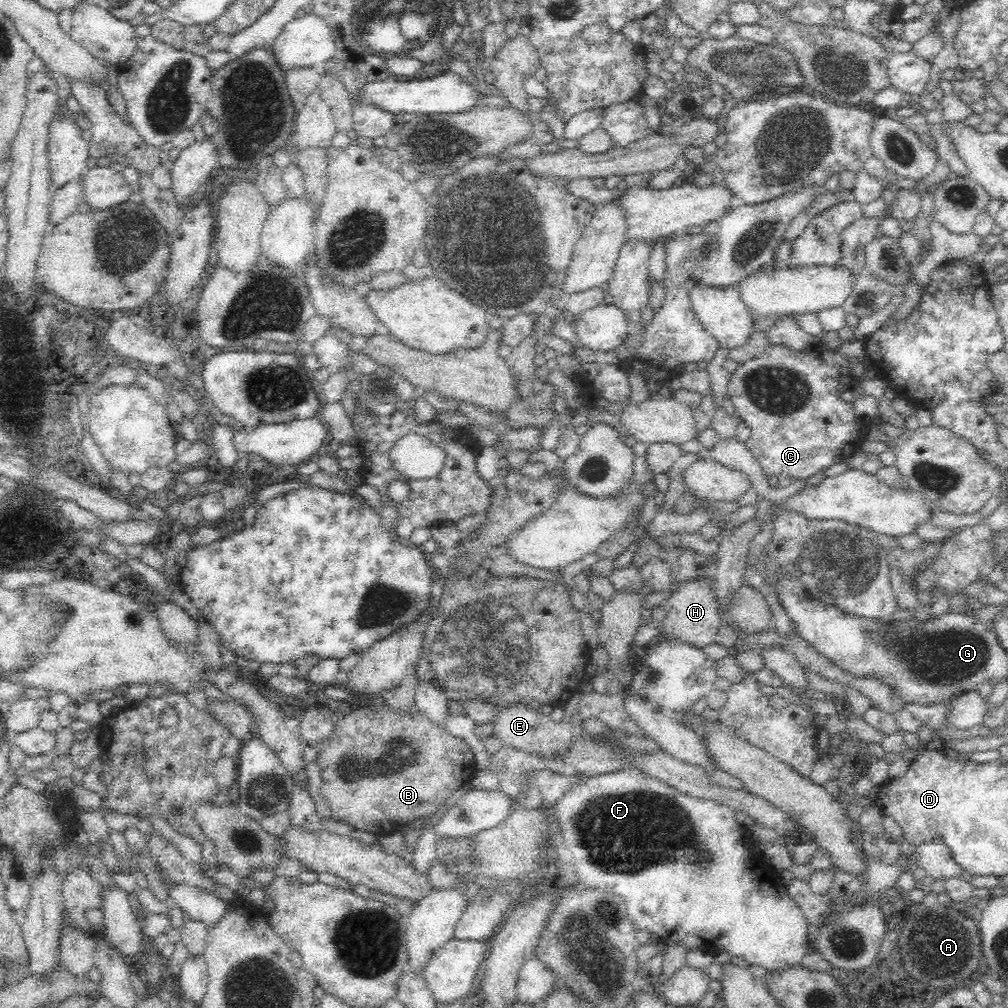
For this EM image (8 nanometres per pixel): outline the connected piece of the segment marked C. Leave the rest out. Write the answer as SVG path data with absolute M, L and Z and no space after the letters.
M856 337L842 342L836 350L820 346L820 354L792 350L783 344L770 345L760 356L732 372L727 383L727 397L734 405L735 414L751 430L745 445L760 463L766 477L805 479L833 464L845 462L859 449L865 440L869 421L856 414L852 402L840 398L844 390L849 390L844 380L852 374L850 360L867 361L865 342L856 340Z

